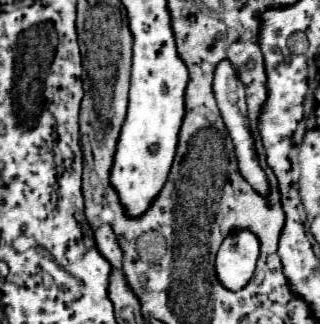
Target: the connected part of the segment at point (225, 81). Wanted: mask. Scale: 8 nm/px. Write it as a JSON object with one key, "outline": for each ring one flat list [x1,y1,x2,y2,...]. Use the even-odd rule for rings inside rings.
{"outline":[[222,60,216,70,214,70,214,82,212,82,212,90,218,102,218,108,222,112,224,124,230,132,230,138,234,140,236,146,236,160,238,160,238,170,244,176,244,180,260,194,260,196,268,196,270,194,270,184,268,184,268,176,266,172,260,168,258,164,258,156,254,150,254,138,250,132,250,122,246,116,246,94,244,94,244,84,240,84,240,78,236,76,236,70,232,68,230,60]]}

